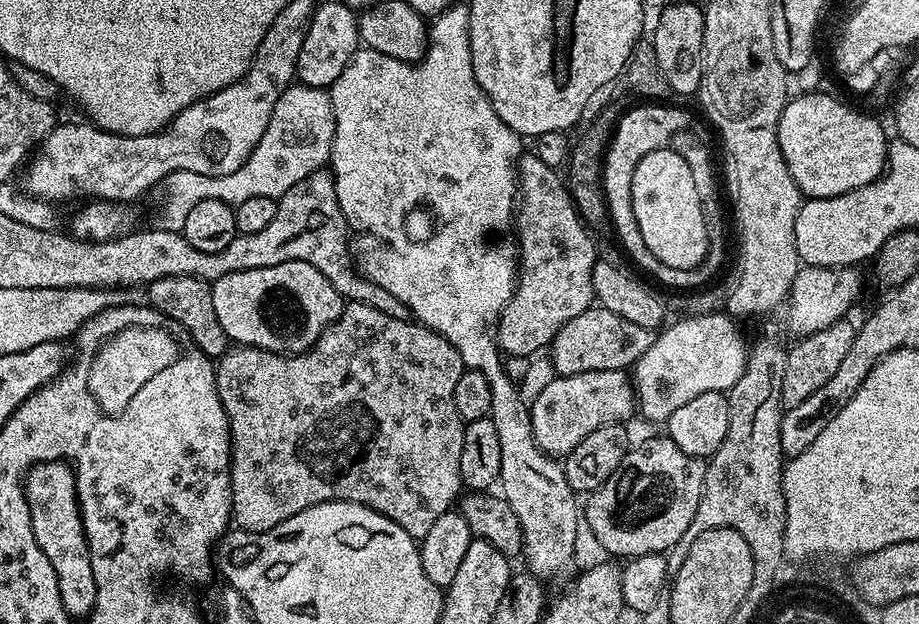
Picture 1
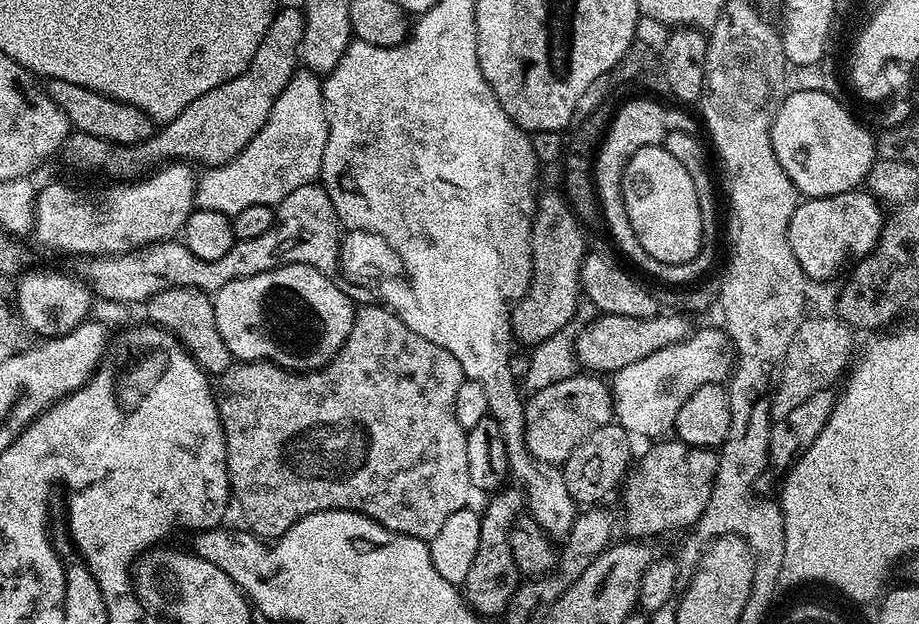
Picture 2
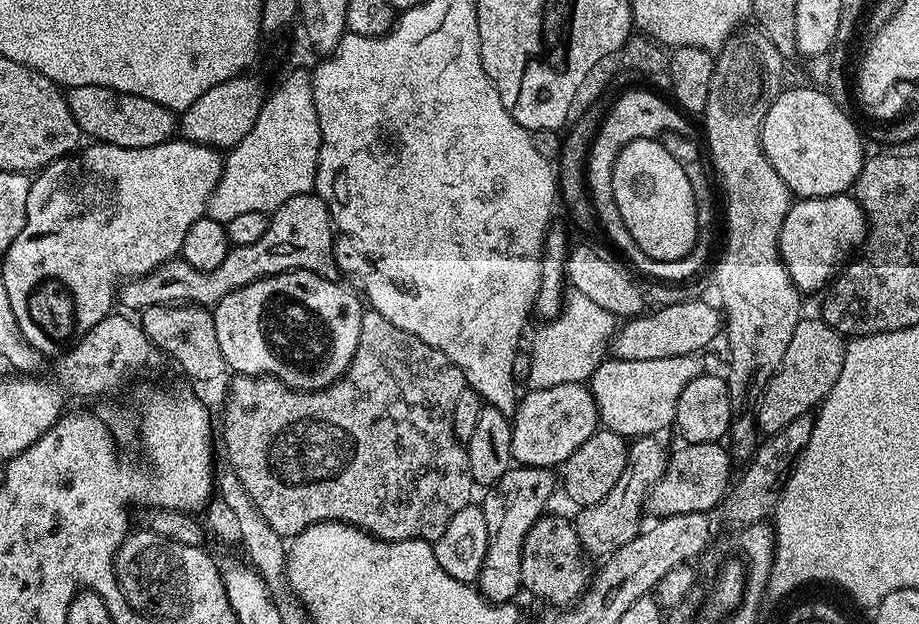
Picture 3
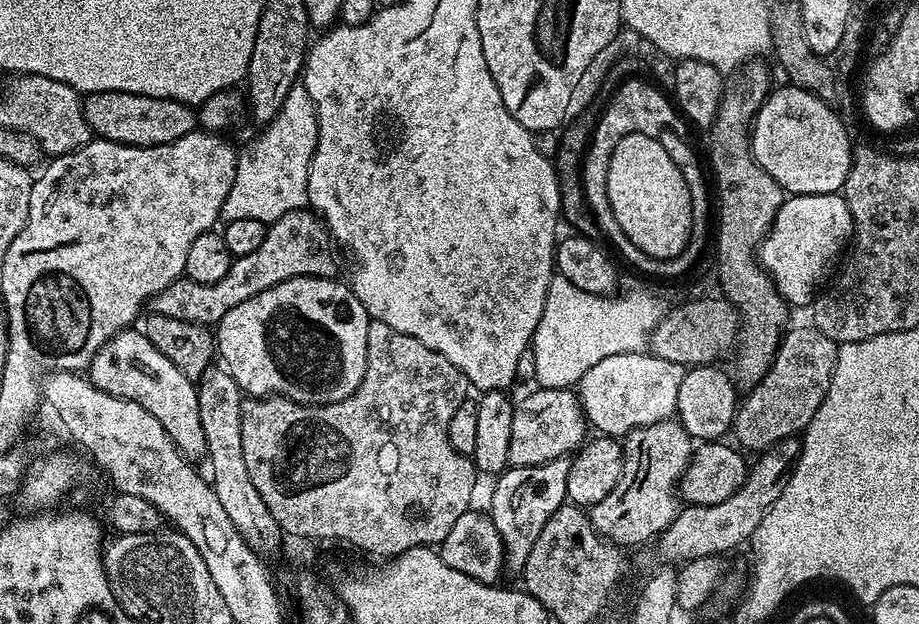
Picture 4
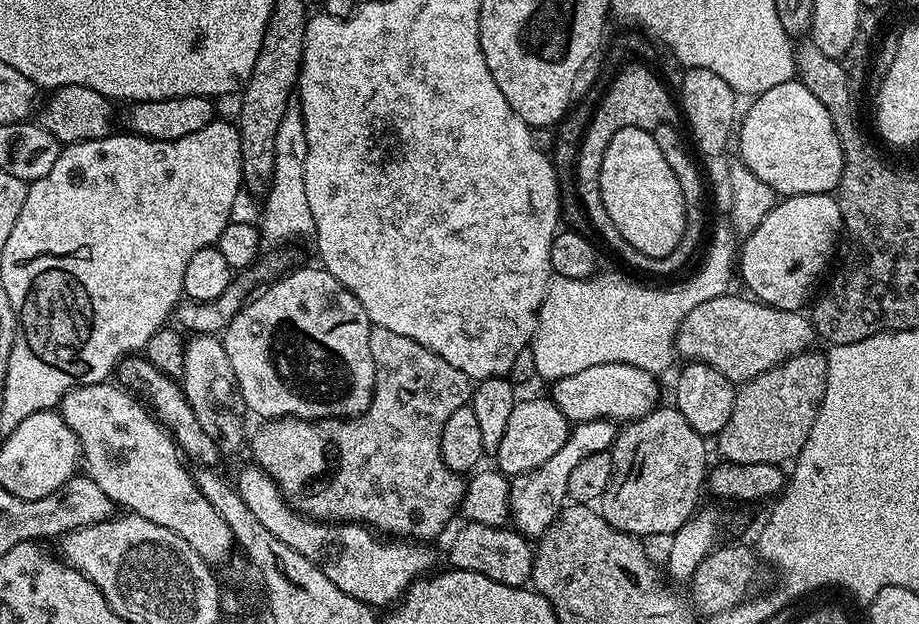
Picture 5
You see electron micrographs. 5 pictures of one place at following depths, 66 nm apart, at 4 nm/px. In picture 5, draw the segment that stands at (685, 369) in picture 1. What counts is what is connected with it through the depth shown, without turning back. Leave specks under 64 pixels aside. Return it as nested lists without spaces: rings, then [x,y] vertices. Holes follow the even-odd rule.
[[[606,362],[602,366],[589,366],[586,370],[561,380],[551,381],[550,399],[562,410],[573,425],[591,420],[631,422],[641,418],[661,403],[660,384],[655,375],[638,366],[622,362]]]

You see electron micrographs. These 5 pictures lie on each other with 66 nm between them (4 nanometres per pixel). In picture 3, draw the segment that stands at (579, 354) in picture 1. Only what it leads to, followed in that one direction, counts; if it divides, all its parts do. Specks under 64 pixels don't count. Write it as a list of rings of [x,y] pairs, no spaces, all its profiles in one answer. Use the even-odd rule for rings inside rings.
[[[680,300],[677,304],[668,304],[657,312],[651,310],[623,321],[622,327],[610,341],[610,352],[618,360],[637,360],[650,362],[654,358],[674,358],[675,356],[695,356],[703,353],[703,348],[722,332],[722,312],[715,303],[707,304],[704,300]]]

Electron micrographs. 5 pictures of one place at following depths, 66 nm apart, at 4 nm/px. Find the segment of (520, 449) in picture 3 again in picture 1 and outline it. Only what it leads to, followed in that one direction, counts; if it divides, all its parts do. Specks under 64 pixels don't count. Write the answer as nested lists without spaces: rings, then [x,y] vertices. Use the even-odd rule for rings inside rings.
[[[594,370],[593,372],[583,372],[573,376],[557,375],[555,380],[538,394],[538,398],[531,401],[530,411],[532,413],[532,429],[534,430],[534,442],[543,452],[548,453],[553,458],[563,458],[568,455],[586,434],[593,430],[598,430],[598,426],[607,424],[624,424],[631,418],[632,412],[637,411],[636,394],[633,381],[629,373],[624,370]]]

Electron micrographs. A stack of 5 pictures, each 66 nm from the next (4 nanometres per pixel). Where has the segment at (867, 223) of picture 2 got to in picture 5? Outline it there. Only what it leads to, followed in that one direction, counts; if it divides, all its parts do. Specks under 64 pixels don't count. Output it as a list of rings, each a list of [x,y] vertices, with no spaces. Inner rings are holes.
[[[819,192],[781,199],[760,225],[743,237],[738,248],[739,279],[744,279],[747,291],[759,303],[799,312],[809,303],[808,295],[823,274],[841,232],[840,201],[835,195]]]

